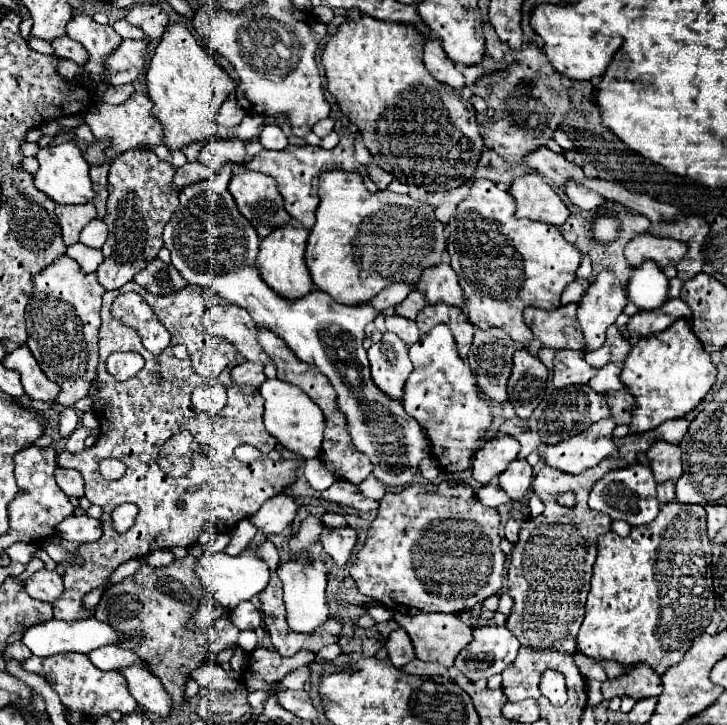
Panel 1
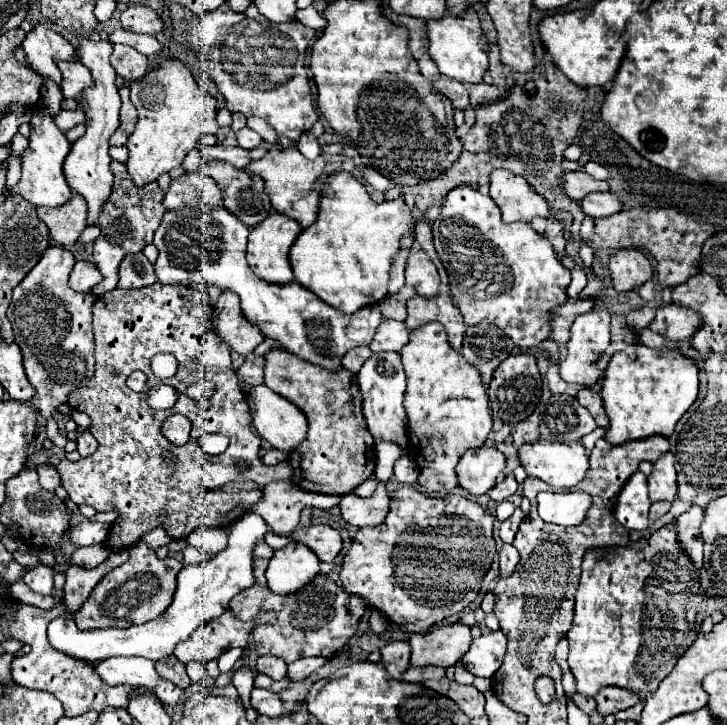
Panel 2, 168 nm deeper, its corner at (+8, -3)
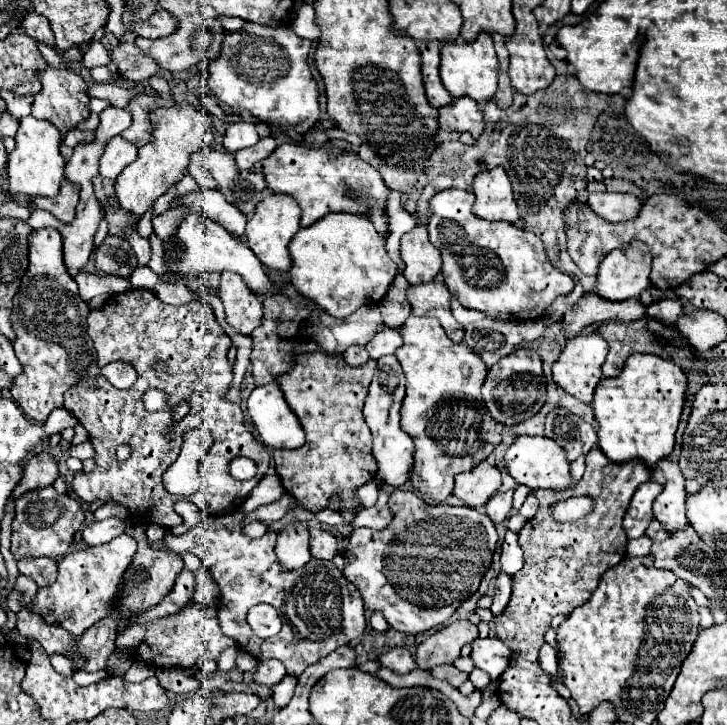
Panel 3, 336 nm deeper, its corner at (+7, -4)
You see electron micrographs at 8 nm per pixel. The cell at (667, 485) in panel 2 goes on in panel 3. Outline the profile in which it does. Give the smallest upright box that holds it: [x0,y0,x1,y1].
[653,458,687,534]

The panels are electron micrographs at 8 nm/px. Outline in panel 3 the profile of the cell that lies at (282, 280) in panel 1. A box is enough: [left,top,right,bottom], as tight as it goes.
[247,194,301,272]

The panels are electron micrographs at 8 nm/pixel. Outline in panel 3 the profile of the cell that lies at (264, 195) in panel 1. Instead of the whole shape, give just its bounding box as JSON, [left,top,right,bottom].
[187,150,267,216]

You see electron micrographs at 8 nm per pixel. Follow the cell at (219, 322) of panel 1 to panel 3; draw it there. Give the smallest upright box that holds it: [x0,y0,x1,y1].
[219,272,261,336]

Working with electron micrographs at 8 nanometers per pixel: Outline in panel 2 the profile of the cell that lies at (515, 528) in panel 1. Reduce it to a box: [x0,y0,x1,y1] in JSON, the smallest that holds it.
[500,543,520,577]

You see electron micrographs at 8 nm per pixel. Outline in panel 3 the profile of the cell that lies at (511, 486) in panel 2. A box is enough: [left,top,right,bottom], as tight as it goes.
[487,490,513,524]

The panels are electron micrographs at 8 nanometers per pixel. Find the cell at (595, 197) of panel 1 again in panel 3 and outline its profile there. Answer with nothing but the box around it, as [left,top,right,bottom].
[587,192,643,222]

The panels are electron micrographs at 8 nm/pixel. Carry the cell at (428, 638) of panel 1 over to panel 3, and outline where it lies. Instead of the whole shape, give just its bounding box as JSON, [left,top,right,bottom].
[415,620,477,670]

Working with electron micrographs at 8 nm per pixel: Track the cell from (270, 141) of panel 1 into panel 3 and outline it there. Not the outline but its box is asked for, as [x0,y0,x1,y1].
[223,122,259,152]

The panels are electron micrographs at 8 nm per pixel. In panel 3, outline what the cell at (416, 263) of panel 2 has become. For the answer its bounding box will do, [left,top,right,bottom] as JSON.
[401,222,441,284]

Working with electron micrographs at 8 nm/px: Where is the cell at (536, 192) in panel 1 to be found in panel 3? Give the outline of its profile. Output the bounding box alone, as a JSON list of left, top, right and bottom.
[471,168,519,222]

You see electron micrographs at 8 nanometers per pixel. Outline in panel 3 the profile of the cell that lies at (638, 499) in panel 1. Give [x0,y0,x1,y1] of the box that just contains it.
[623,480,663,538]

